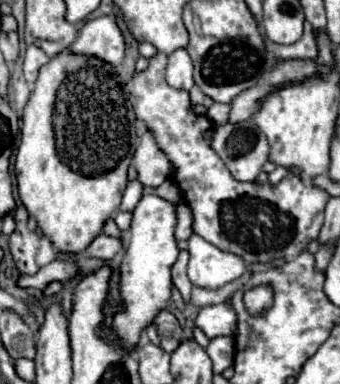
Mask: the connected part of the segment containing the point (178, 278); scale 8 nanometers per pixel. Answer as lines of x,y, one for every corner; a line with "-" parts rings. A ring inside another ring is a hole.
182,250
176,264
172,266
172,282
174,286
180,290
182,298
188,302
190,298
190,290
192,290
192,282
188,280
188,274
186,274
186,266
188,266
188,250

